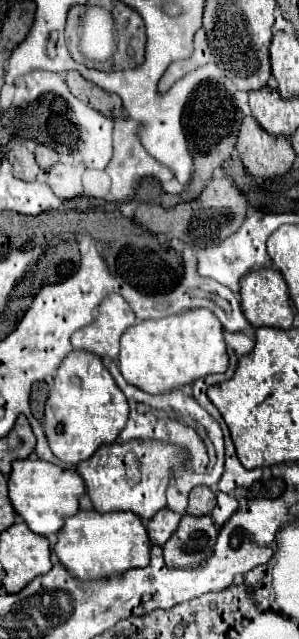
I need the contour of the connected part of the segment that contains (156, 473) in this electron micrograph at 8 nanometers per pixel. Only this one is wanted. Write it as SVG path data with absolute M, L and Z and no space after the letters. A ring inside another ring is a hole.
M132 440L132 442L114 442L98 448L98 452L80 462L76 466L78 474L84 478L86 492L94 504L94 510L98 512L114 512L114 510L130 510L138 514L140 518L148 520L152 518L162 506L166 506L166 488L172 470L176 470L184 462L184 452L174 448L172 444L164 442L150 442L148 440ZM126 452L134 452L140 462L142 462L142 482L136 486L128 486L124 480L124 468L122 468L122 458Z

